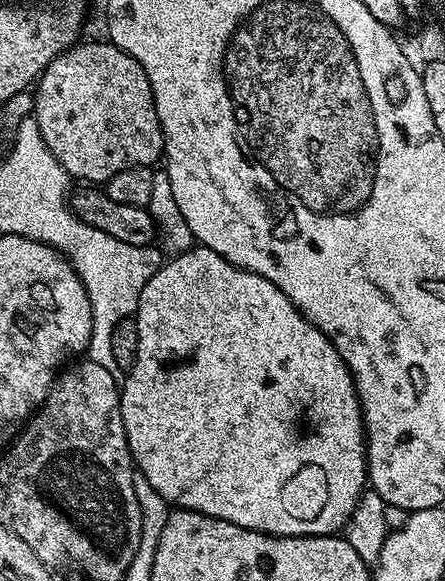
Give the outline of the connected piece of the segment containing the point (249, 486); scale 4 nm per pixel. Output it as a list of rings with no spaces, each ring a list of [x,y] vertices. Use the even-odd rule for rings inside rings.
[[[191,247],[187,249],[186,252],[179,252],[177,255],[171,256],[170,258],[158,268],[156,275],[152,275],[152,279],[148,279],[144,291],[140,291],[138,312],[136,314],[140,343],[136,351],[134,366],[125,374],[126,381],[124,377],[120,385],[124,431],[128,439],[130,456],[134,459],[137,472],[144,479],[148,479],[148,483],[152,487],[156,487],[158,494],[163,497],[171,507],[191,509],[192,511],[203,513],[209,517],[224,519],[228,523],[236,523],[236,527],[260,531],[261,533],[267,533],[273,537],[325,537],[345,530],[346,522],[349,521],[351,515],[353,515],[355,507],[358,506],[359,499],[362,498],[362,494],[367,488],[368,474],[366,472],[366,423],[362,420],[362,405],[358,402],[358,392],[354,386],[354,377],[350,373],[348,366],[344,363],[344,359],[336,351],[334,344],[295,307],[292,303],[292,299],[288,299],[288,295],[284,295],[284,291],[280,291],[280,287],[276,287],[276,283],[264,279],[264,275],[256,275],[247,269],[238,269],[232,263],[228,263],[228,259],[216,255],[216,251],[201,247]]]

